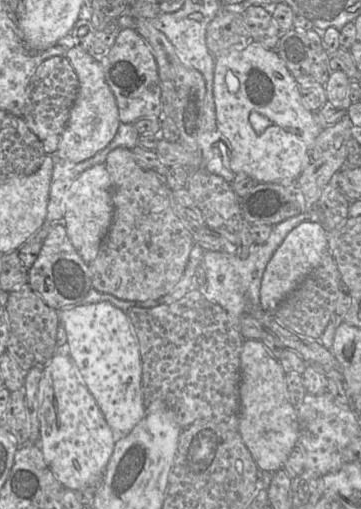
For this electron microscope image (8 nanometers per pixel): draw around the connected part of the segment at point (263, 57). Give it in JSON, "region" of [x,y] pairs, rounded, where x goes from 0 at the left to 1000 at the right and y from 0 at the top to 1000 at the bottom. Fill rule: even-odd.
{"region":[[[684,77],[679,83],[665,83],[643,90],[612,108],[596,112],[596,118],[598,134],[593,145],[593,196],[598,208],[598,236],[607,257],[634,275],[640,283],[640,336],[645,336],[651,342],[679,340],[712,360],[770,360],[781,363],[820,360],[839,334],[853,326],[859,299],[870,287],[878,267],[892,257],[892,251],[875,238],[875,224],[856,218],[837,200],[831,169],[823,165],[812,149],[792,134],[787,122],[759,98],[740,96],[698,77]]]}

